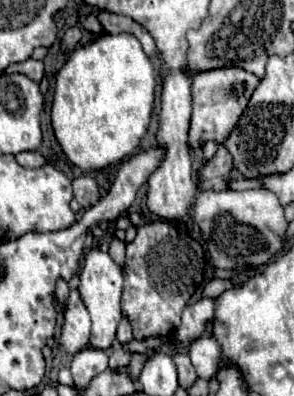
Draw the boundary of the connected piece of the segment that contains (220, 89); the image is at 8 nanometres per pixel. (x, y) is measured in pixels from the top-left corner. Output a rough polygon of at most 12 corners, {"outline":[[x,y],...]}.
{"outline":[[242,68],[194,74],[190,148],[222,144],[260,78]]}

